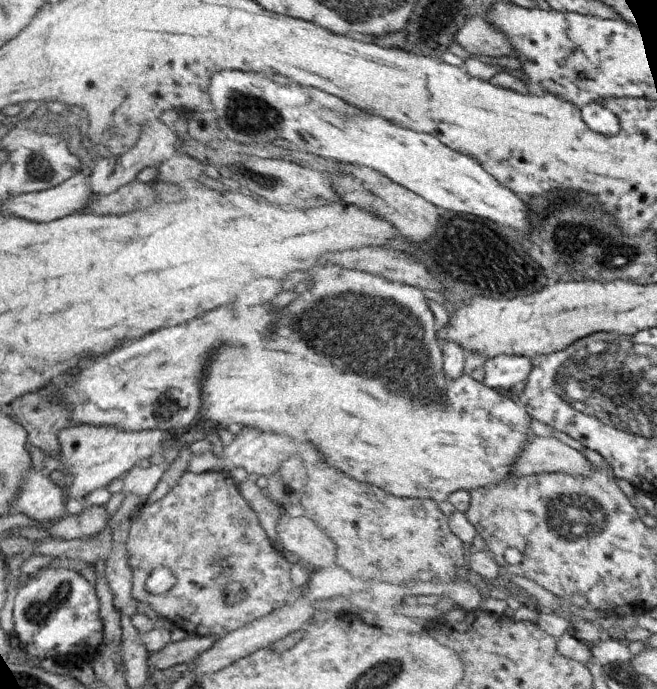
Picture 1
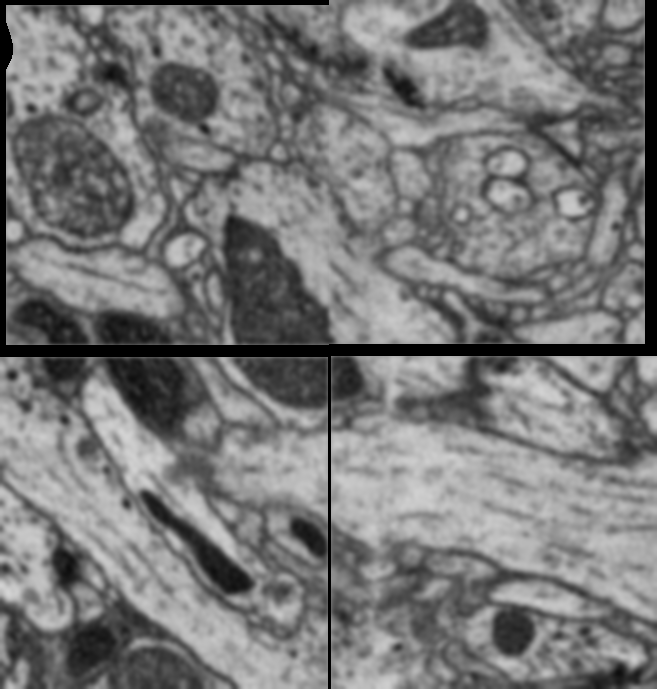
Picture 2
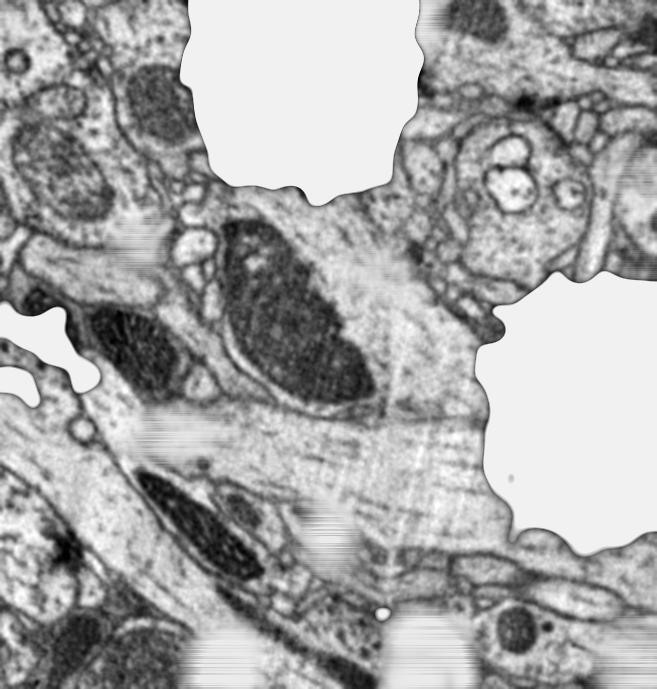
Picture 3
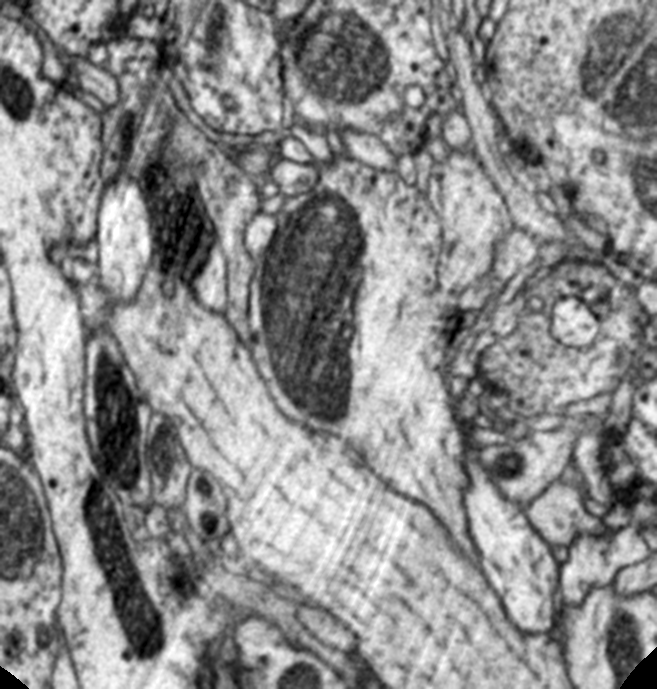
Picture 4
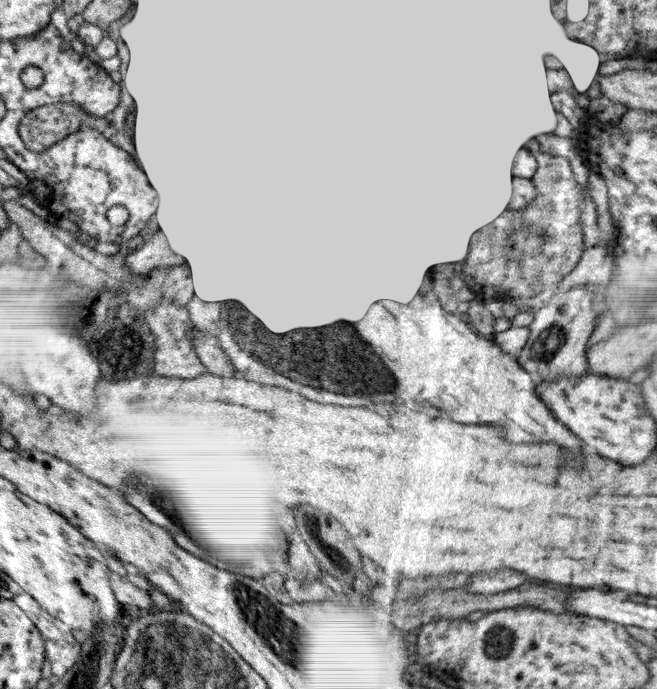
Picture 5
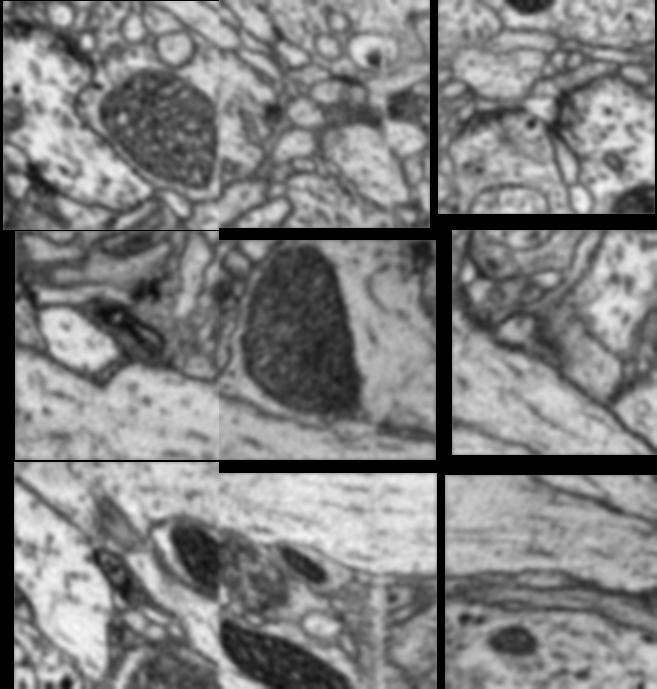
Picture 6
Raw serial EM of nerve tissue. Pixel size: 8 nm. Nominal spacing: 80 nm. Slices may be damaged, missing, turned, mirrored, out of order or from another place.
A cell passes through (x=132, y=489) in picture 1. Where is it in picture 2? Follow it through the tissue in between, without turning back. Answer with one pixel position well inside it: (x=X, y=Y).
(x=412, y=263)

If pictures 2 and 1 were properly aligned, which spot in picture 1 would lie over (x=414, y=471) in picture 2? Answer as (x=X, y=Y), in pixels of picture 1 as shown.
(x=194, y=262)

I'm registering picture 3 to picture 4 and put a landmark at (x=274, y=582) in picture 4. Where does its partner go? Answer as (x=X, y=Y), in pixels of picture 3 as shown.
(x=430, y=564)

